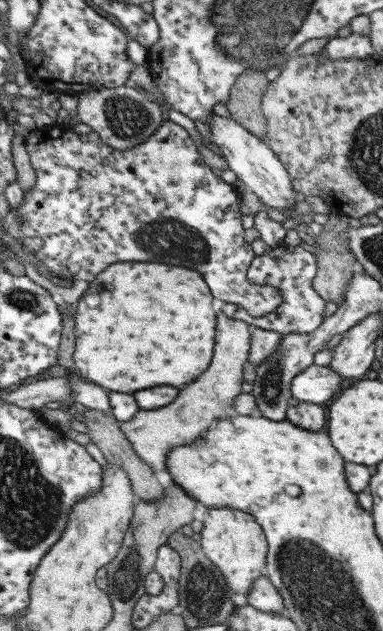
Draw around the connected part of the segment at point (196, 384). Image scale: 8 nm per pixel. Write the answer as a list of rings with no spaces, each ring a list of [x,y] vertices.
[[[221,311],[215,327],[215,349],[209,369],[180,390],[175,403],[161,408],[161,411],[139,410],[128,422],[120,422],[123,433],[132,443],[140,458],[157,473],[167,471],[168,452],[182,445],[189,445],[209,430],[225,409],[234,404],[234,399],[243,393],[244,369],[250,361],[252,326],[247,322],[233,319]]]

